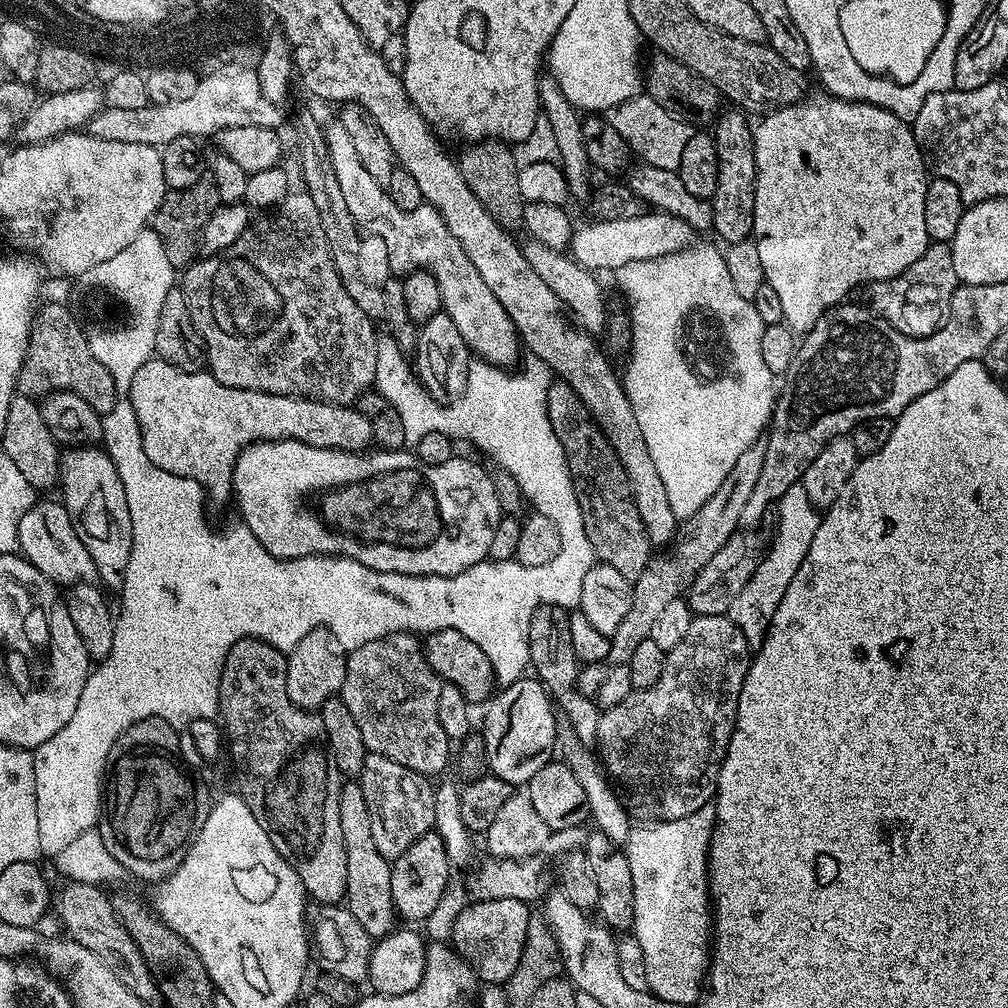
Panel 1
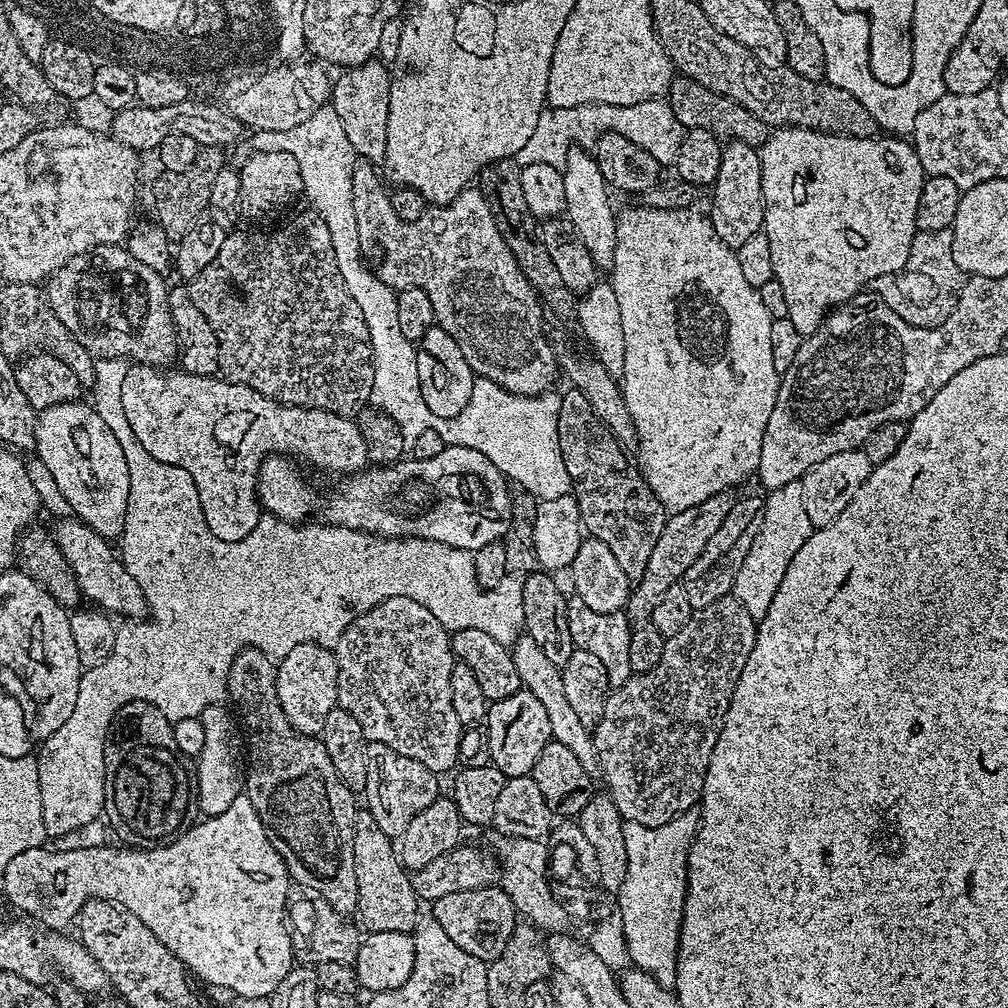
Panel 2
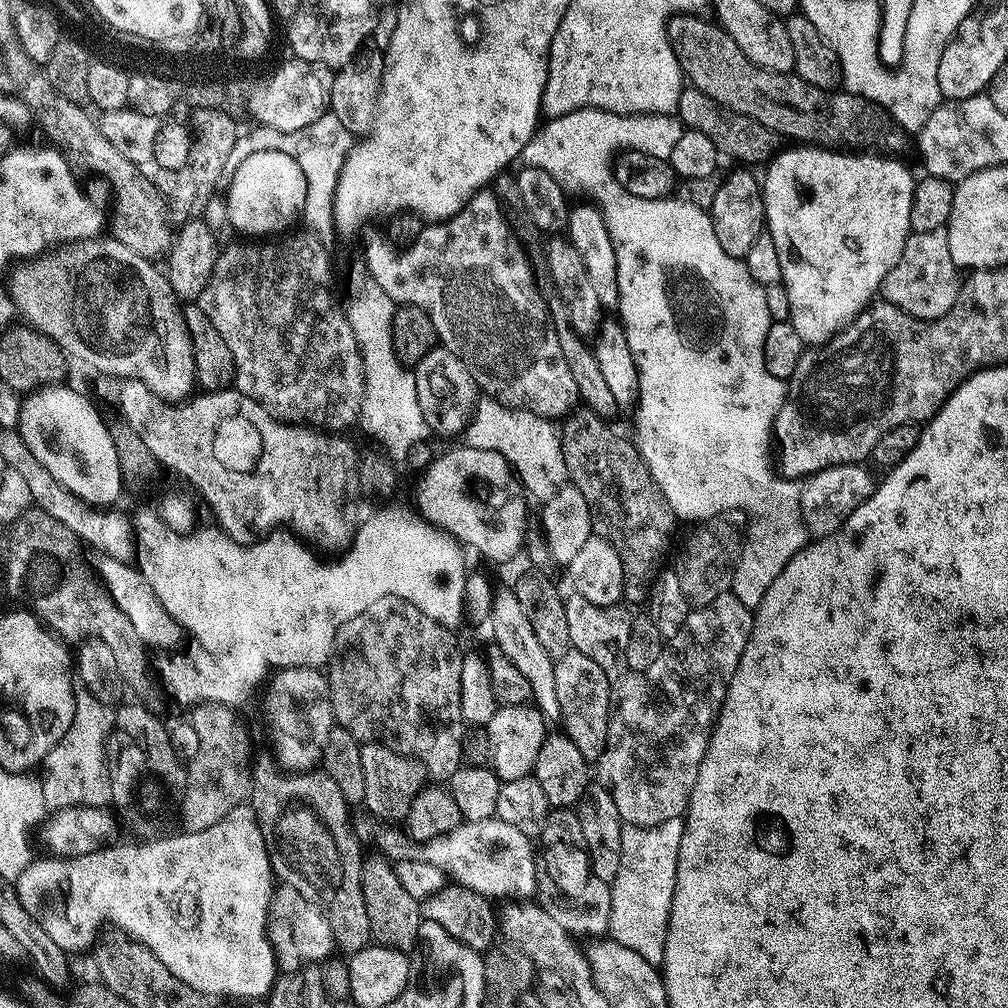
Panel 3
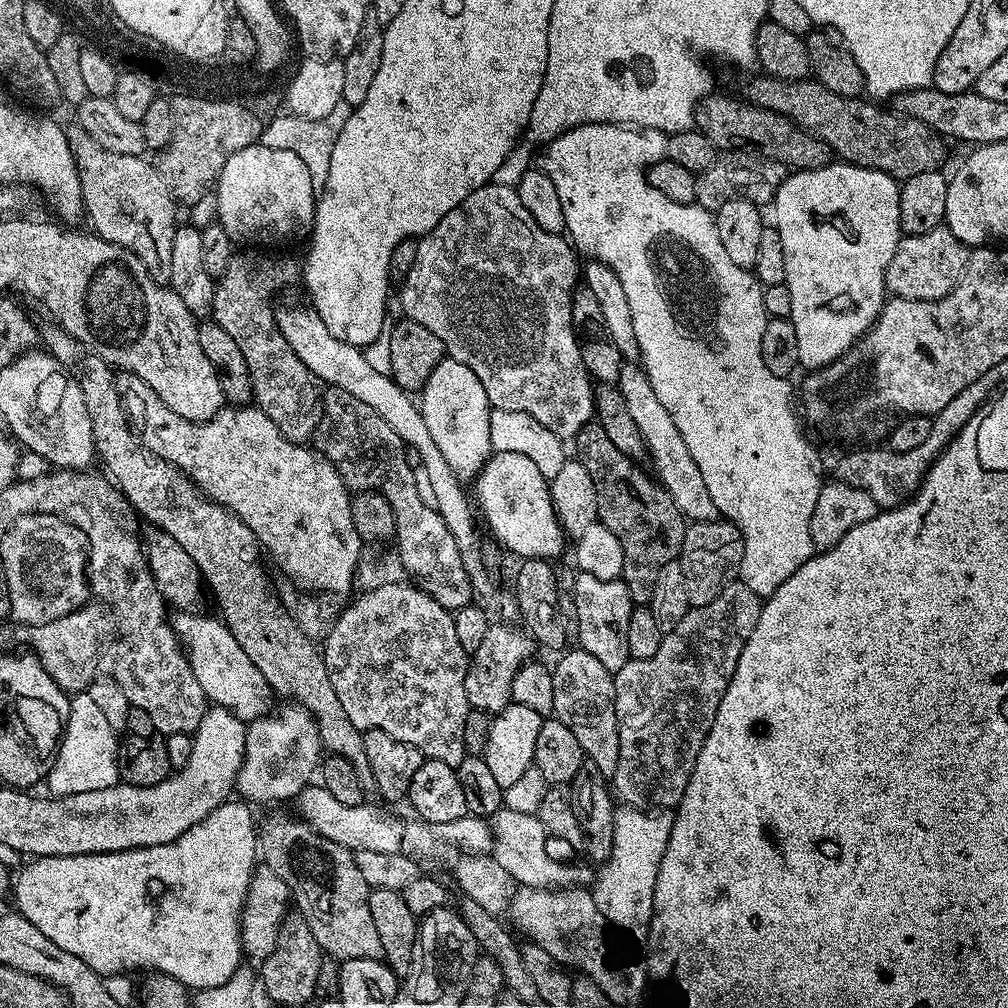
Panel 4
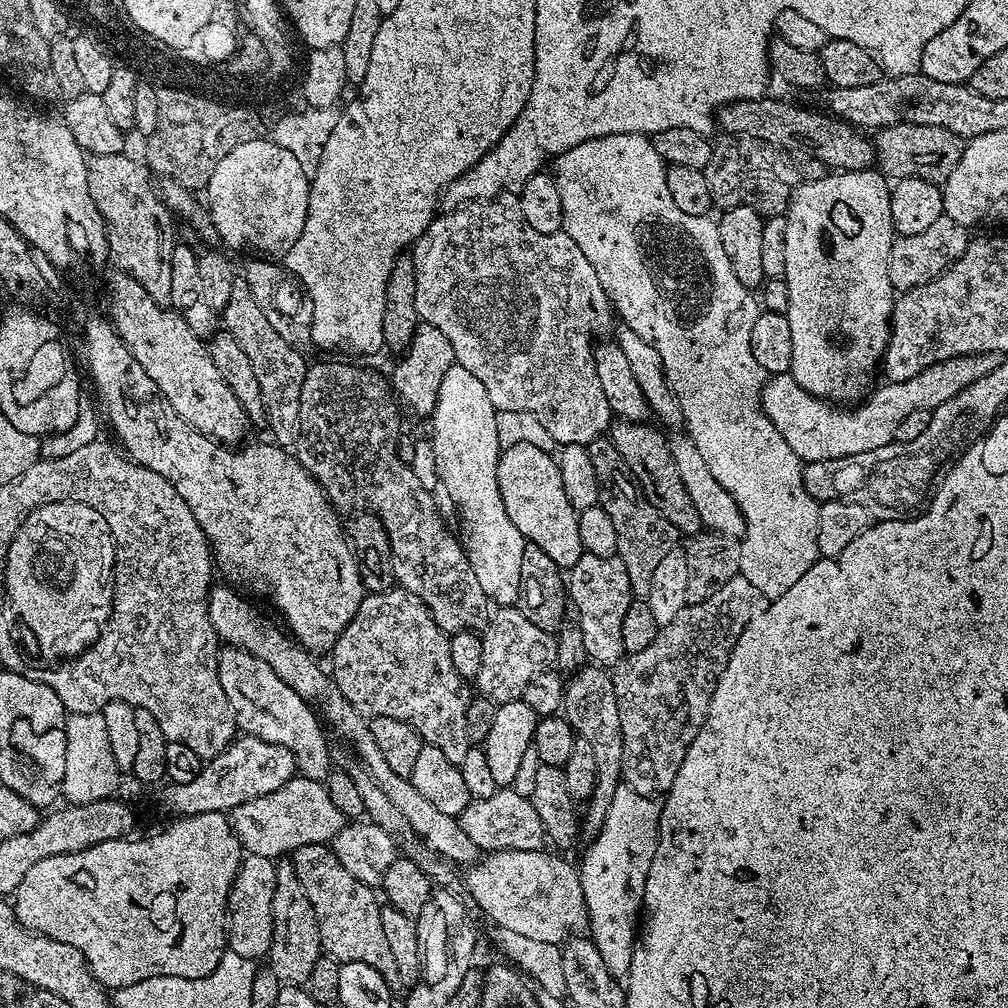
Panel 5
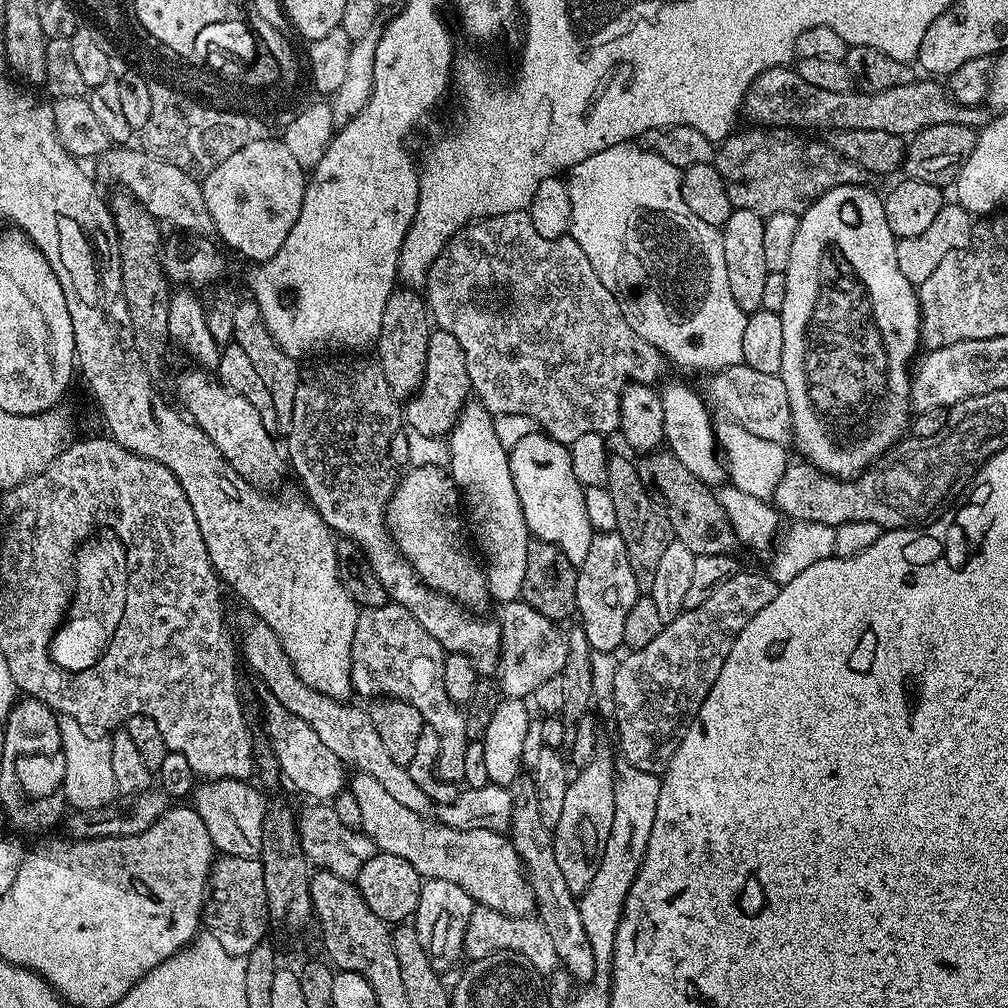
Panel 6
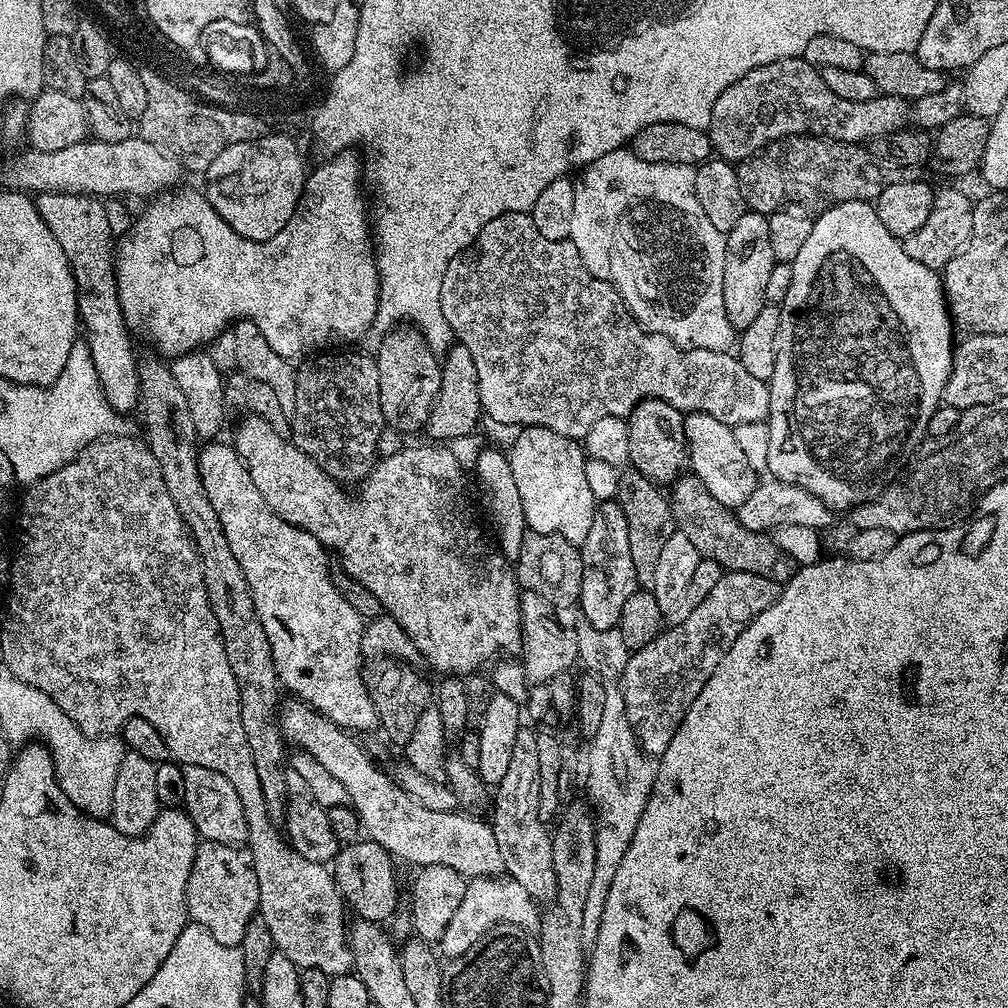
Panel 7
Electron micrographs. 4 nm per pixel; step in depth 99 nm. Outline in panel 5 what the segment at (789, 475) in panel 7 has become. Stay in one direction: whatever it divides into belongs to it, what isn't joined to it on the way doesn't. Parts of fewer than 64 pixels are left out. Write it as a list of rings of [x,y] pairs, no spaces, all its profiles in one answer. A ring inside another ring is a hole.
[[[833,171],[828,176],[820,176],[817,180],[805,179],[791,194],[784,221],[786,222],[786,270],[783,279],[788,287],[790,302],[787,317],[790,322],[790,342],[794,346],[791,374],[812,396],[818,396],[825,402],[860,402],[869,395],[873,387],[872,375],[878,372],[888,349],[888,339],[892,336],[892,318],[894,315],[894,289],[888,273],[890,246],[894,239],[894,229],[890,218],[890,184],[879,171],[838,172]]]

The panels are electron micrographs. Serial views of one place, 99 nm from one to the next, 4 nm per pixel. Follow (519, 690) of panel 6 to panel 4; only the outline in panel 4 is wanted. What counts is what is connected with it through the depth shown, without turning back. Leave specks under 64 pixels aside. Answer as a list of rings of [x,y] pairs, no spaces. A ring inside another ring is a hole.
[[[508,622],[489,623],[486,638],[478,645],[478,650],[470,653],[466,674],[466,698],[469,709],[495,714],[502,711],[511,701],[514,674],[524,664],[533,659],[534,641],[527,631]],[[520,631],[520,632],[519,632]]]

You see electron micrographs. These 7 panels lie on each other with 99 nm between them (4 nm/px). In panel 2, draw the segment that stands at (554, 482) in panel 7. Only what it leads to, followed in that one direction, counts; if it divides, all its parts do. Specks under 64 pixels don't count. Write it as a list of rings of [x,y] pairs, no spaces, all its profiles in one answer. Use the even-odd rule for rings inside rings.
[[[445,446],[437,457],[428,461],[412,460],[408,464],[404,463],[372,466],[345,479],[348,481],[328,496],[328,509],[324,512],[328,520],[325,521],[332,526],[343,526],[349,532],[369,536],[432,540],[435,544],[444,544],[447,548],[457,548],[469,554],[475,554],[482,546],[497,543],[509,535],[510,484],[500,473],[498,466],[494,466],[494,462],[490,462],[473,448]]]

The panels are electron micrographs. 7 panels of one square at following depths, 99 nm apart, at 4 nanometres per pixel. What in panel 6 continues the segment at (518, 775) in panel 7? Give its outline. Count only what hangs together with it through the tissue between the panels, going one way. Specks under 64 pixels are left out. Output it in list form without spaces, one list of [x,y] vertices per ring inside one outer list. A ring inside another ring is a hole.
[[[528,774],[521,775],[514,785],[510,839],[521,864],[524,865],[524,874],[528,877],[532,897],[536,900],[535,915],[542,922],[542,926],[546,926],[550,939],[554,942],[554,950],[558,950],[563,969],[573,981],[588,982],[596,972],[594,954],[590,951],[586,930],[582,930],[582,914],[577,897],[572,895],[570,886],[566,886],[562,870],[558,870],[558,861],[554,859],[552,833],[553,829],[542,822],[539,814],[539,798],[533,777]]]

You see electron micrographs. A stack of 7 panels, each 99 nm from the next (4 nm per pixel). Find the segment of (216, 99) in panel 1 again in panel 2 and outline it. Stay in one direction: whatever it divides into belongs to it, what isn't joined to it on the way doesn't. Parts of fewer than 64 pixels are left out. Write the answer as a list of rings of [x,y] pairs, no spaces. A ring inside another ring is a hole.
[[[296,62],[291,66],[280,66],[273,72],[261,71],[256,79],[245,83],[240,91],[236,92],[233,97],[227,98],[226,108],[230,115],[238,122],[242,122],[245,129],[260,131],[284,131],[290,130],[291,127],[300,126],[316,110],[327,105],[330,100],[330,76],[323,72],[325,69],[319,63],[304,64],[305,62]]]

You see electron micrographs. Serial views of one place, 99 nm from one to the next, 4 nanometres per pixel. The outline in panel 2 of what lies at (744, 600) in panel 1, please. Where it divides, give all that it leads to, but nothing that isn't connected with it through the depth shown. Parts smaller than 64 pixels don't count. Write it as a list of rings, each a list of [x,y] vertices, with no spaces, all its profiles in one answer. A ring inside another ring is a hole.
[[[798,486],[773,489],[765,499],[763,522],[757,535],[754,536],[750,550],[740,568],[733,584],[740,584],[740,576],[780,576],[780,568],[787,569],[802,543],[813,534],[813,526],[802,506],[802,492]]]

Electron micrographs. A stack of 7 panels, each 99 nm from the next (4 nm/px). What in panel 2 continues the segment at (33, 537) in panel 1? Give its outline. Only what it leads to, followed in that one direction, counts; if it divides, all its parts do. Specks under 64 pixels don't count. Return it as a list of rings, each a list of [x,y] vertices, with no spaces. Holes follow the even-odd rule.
[[[60,518],[55,521],[56,532],[54,539],[56,545],[62,550],[70,570],[74,574],[76,584],[80,588],[81,597],[85,601],[93,600],[97,609],[108,614],[117,614],[124,611],[128,618],[140,618],[145,615],[146,605],[144,595],[124,569],[124,562],[114,551],[113,545],[94,534],[85,524],[75,518]],[[141,615],[141,616],[140,616]]]

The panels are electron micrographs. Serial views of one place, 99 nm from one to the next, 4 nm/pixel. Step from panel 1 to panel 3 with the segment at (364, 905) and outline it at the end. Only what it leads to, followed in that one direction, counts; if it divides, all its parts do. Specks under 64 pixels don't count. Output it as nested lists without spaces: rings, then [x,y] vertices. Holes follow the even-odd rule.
[[[372,856],[360,865],[362,878],[362,898],[366,902],[366,918],[370,918],[372,940],[408,954],[417,947],[420,939],[420,901],[410,898],[410,893],[398,882],[393,865],[387,864],[380,856]]]

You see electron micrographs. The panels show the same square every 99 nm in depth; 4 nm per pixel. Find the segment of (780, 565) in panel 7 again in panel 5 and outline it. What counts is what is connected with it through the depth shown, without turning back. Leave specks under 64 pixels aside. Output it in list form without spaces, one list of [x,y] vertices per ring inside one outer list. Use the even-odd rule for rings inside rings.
[[[617,419],[610,428],[612,445],[622,454],[622,462],[631,470],[633,478],[642,493],[643,499],[654,510],[661,512],[685,537],[692,538],[701,531],[702,525],[698,518],[698,510],[682,486],[682,478],[678,476],[678,466],[674,466],[672,451],[668,445],[669,437],[663,436],[659,427],[651,428],[651,423],[641,422],[635,424],[629,420]]]

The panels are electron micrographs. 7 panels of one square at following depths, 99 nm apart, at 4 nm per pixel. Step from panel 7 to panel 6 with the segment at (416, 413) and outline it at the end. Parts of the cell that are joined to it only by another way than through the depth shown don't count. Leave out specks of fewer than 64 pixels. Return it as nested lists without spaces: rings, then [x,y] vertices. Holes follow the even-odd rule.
[[[397,286],[386,298],[386,310],[382,310],[382,330],[378,341],[378,363],[390,386],[393,396],[407,398],[419,389],[426,370],[426,346],[430,342],[430,313],[426,300],[415,287]]]

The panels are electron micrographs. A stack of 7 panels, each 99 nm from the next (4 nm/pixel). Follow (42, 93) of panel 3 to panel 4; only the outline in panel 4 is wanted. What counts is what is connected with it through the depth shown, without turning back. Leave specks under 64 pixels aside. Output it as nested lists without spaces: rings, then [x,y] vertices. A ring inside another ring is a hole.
[[[78,124],[68,126],[65,132],[74,154],[84,209],[93,233],[135,254],[154,282],[171,285],[170,257],[174,234],[178,231],[178,206],[160,172],[151,161],[146,162],[145,157],[116,154],[106,149]]]

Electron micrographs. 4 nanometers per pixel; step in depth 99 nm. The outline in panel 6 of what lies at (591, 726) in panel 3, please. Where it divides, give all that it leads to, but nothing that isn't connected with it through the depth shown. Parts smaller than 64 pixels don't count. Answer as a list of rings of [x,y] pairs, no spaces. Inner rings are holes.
[[[600,742],[597,743],[592,761],[579,769],[566,786],[562,818],[552,833],[552,841],[558,870],[562,870],[566,886],[570,886],[572,895],[577,898],[583,896],[590,882],[594,882],[594,874],[598,874],[598,866],[606,850],[606,838],[610,838],[610,826],[614,826],[614,785],[617,771],[618,765],[612,761],[611,750],[604,742]]]

